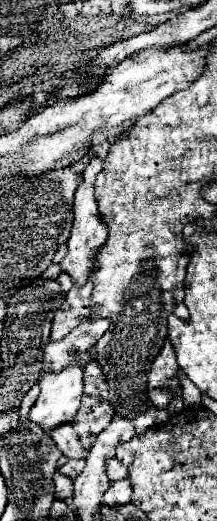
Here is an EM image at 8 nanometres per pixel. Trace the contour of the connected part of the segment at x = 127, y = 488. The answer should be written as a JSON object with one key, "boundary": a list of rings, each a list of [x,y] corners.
{"boundary":[[[121,479],[121,481],[113,481],[109,485],[109,491],[105,491],[103,499],[105,505],[125,505],[131,501],[131,483],[129,479]]]}

